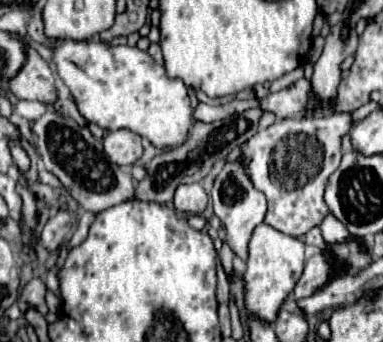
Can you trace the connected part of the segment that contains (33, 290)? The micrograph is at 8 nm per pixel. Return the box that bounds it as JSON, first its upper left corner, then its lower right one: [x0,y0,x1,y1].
[23,278,47,314]

